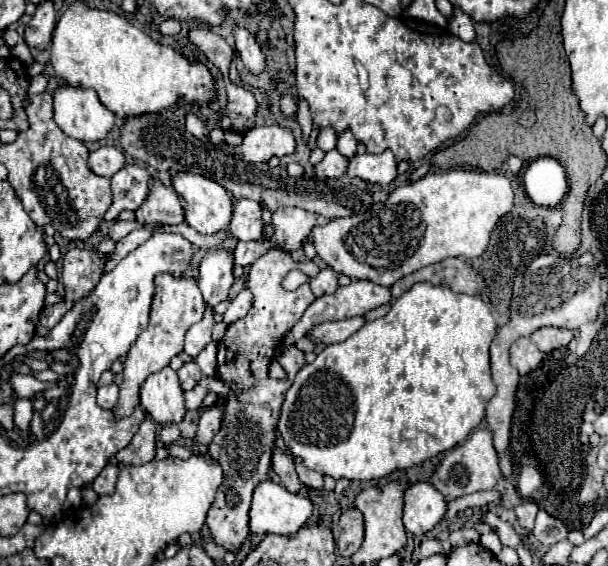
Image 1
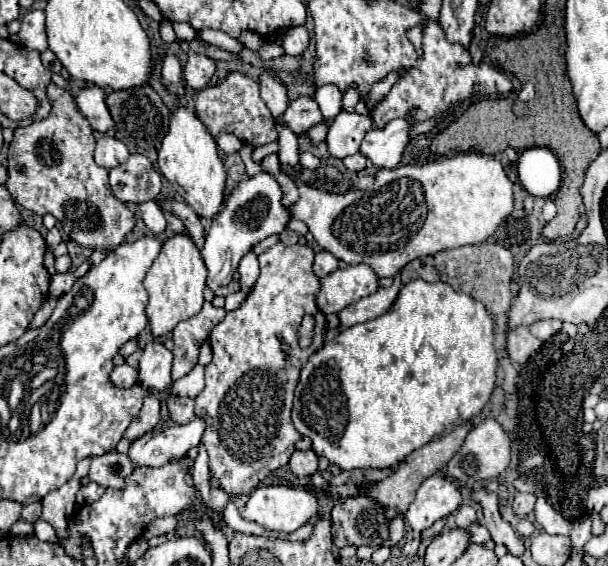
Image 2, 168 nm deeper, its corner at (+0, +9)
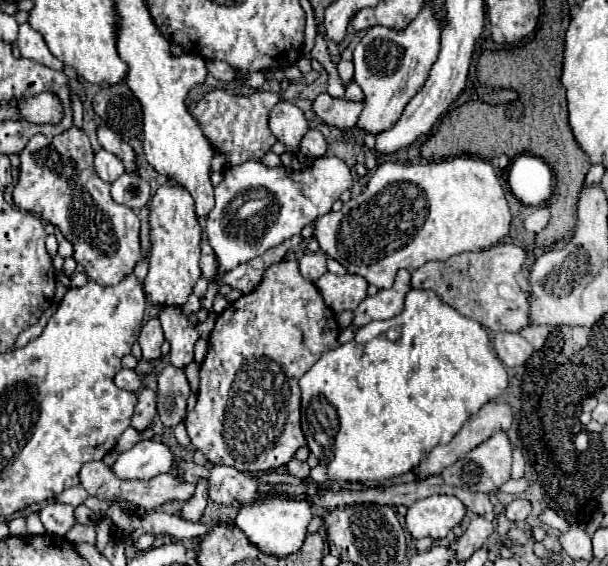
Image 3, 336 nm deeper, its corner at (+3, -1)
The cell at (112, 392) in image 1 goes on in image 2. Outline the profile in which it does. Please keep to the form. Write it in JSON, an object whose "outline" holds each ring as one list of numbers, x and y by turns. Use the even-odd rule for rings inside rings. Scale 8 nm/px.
{"outline":[[122,364,122,366,116,366,112,370,112,376,110,378,112,378,112,382,116,386,130,388,130,386,134,386,138,382,138,370,132,368,132,366,128,366,128,364]]}

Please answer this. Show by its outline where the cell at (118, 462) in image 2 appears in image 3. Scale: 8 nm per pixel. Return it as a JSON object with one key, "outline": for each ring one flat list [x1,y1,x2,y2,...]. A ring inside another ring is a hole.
{"outline":[[87,462,81,468,79,478,81,478,81,486,87,490,89,496,95,496,99,500,125,500,125,502,131,502,145,510,153,510,153,508,157,508,165,502,173,502,173,500,187,500,195,492,193,484,177,480,171,474,161,474,151,480,123,480,123,478,117,478,115,472,109,466,105,466,103,462]]}

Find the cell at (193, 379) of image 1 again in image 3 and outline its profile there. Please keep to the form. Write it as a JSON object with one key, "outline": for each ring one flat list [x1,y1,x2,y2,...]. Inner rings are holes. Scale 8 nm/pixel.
{"outline":[[195,294,189,296,189,302,181,310,159,310,159,322,165,332,165,340,171,344,171,364,175,368,185,368,187,364,193,362,193,346,199,338,209,338,215,320,207,318,199,326,191,326,187,322,187,314,193,312,189,306,191,300,199,300]]}

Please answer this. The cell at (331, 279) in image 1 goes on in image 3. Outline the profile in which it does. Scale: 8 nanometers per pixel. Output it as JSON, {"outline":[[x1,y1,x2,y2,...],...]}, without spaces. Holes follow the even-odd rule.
{"outline":[[311,252,311,254,305,254,301,260,299,260,299,272,311,280,311,282,317,282,317,278,321,278,325,272,327,272,327,256,325,252]]}

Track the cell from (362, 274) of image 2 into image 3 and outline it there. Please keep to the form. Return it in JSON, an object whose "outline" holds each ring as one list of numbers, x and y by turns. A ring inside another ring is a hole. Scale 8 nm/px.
{"outline":[[323,274,315,286,319,288,325,306,331,308,335,314,341,314,343,310,355,310,367,296,367,280,355,274]]}

